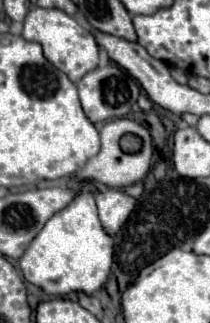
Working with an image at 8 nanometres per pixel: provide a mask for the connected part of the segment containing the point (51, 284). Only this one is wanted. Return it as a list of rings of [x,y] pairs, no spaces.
[[[90,187],[76,195],[76,199],[62,211],[58,211],[44,229],[30,243],[26,253],[20,257],[20,271],[26,281],[40,287],[46,295],[66,297],[70,293],[94,295],[104,287],[112,267],[112,237],[104,233],[96,203]]]

